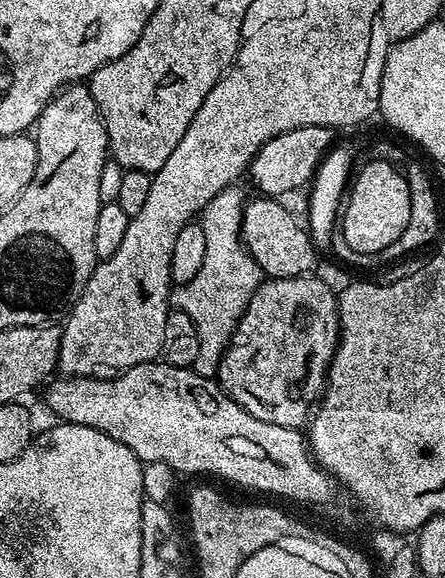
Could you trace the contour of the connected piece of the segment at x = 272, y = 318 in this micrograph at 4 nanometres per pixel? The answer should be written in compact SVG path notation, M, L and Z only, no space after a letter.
M317 274L297 275L287 279L267 278L259 287L254 290L252 301L248 301L248 309L240 317L240 321L234 330L234 336L230 338L230 344L226 347L226 352L222 354L222 360L218 362L216 372L216 382L236 405L248 409L252 417L260 417L260 421L268 421L272 425L284 425L285 427L296 427L299 429L307 426L316 404L321 400L326 386L326 372L330 369L330 362L334 356L334 350L338 347L338 295L322 279L317 279Z

